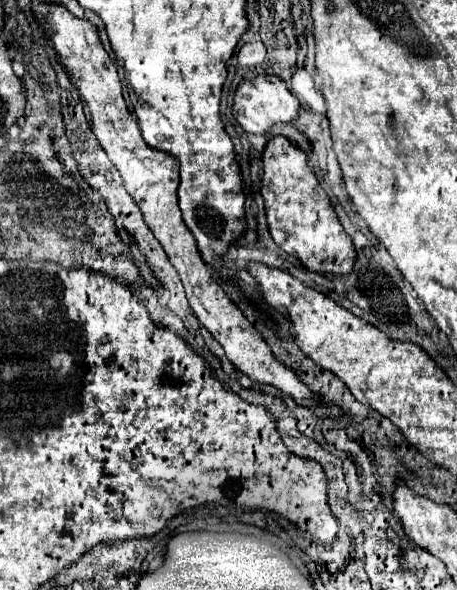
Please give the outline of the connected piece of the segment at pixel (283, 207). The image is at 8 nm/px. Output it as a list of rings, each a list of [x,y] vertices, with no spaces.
[[[281,135],[273,137],[265,147],[261,195],[269,233],[287,255],[299,259],[309,271],[319,275],[349,275],[353,271],[357,251],[339,223],[329,195],[321,189],[305,151]]]

